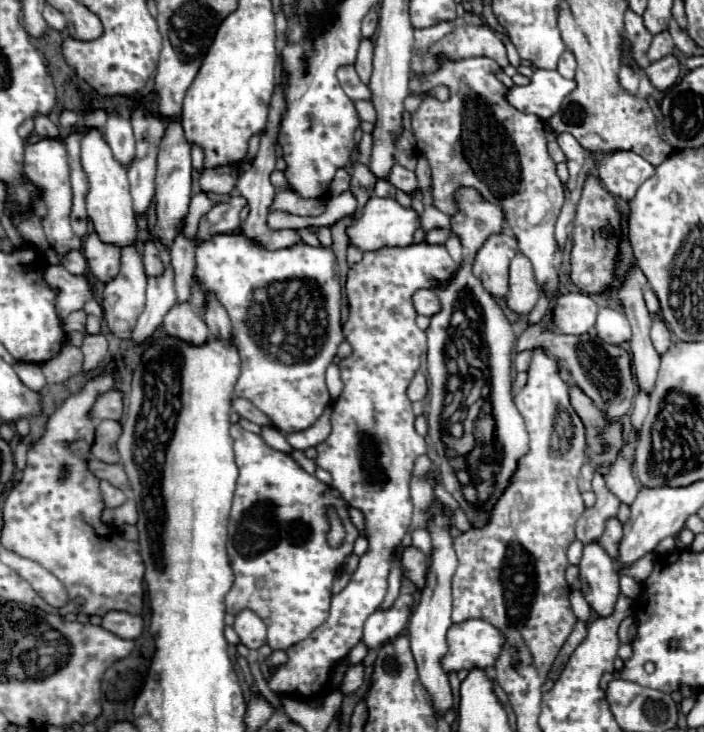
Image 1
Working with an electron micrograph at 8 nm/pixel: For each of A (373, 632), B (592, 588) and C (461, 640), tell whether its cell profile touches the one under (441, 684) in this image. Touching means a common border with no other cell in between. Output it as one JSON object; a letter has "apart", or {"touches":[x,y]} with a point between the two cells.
{"A":{"touches":[409,618]},"B":"apart","C":{"touches":[446,651]}}

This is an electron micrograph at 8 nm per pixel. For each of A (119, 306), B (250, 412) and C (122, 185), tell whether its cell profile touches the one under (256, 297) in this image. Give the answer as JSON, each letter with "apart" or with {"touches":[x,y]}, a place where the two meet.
{"A":"apart","B":{"touches":[255,406]},"C":"apart"}

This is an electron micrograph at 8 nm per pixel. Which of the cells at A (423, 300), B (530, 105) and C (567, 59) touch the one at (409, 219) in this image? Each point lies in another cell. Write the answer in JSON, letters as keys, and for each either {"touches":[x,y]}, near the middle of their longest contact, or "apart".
{"A":"apart","B":"apart","C":"apart"}

